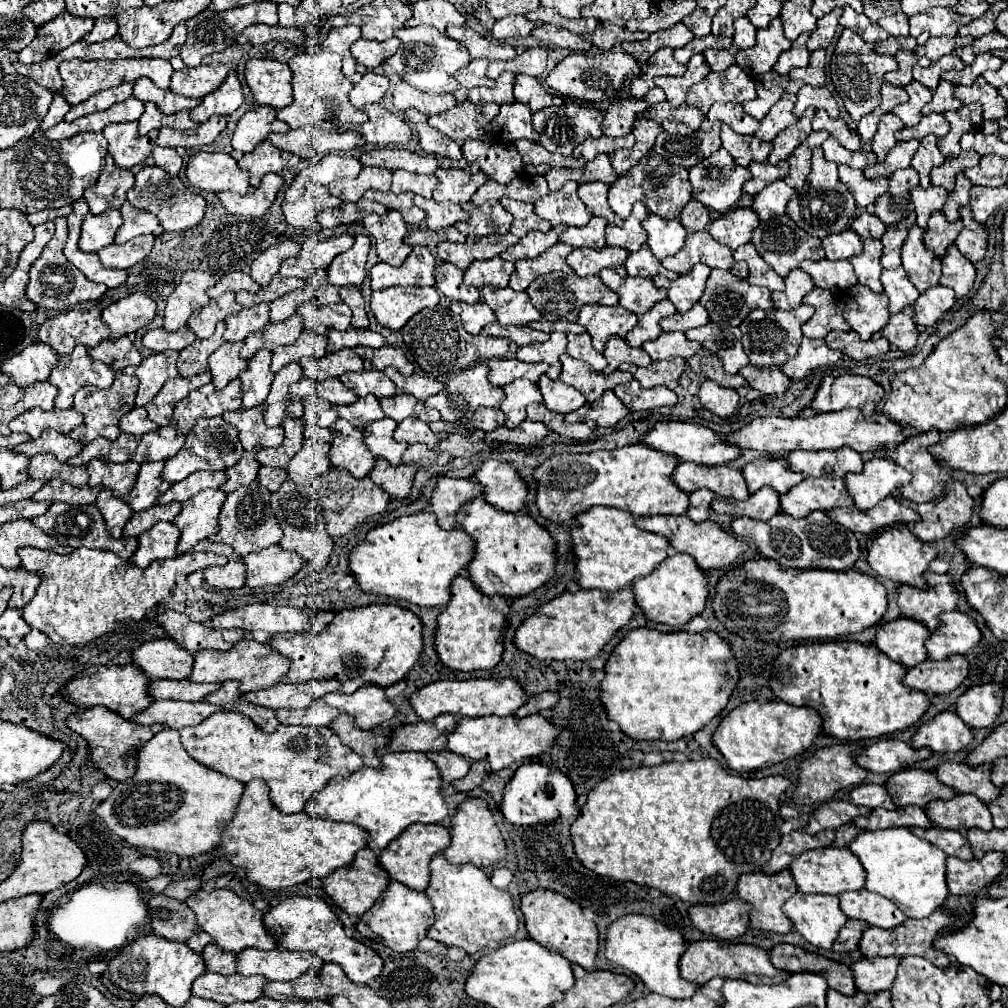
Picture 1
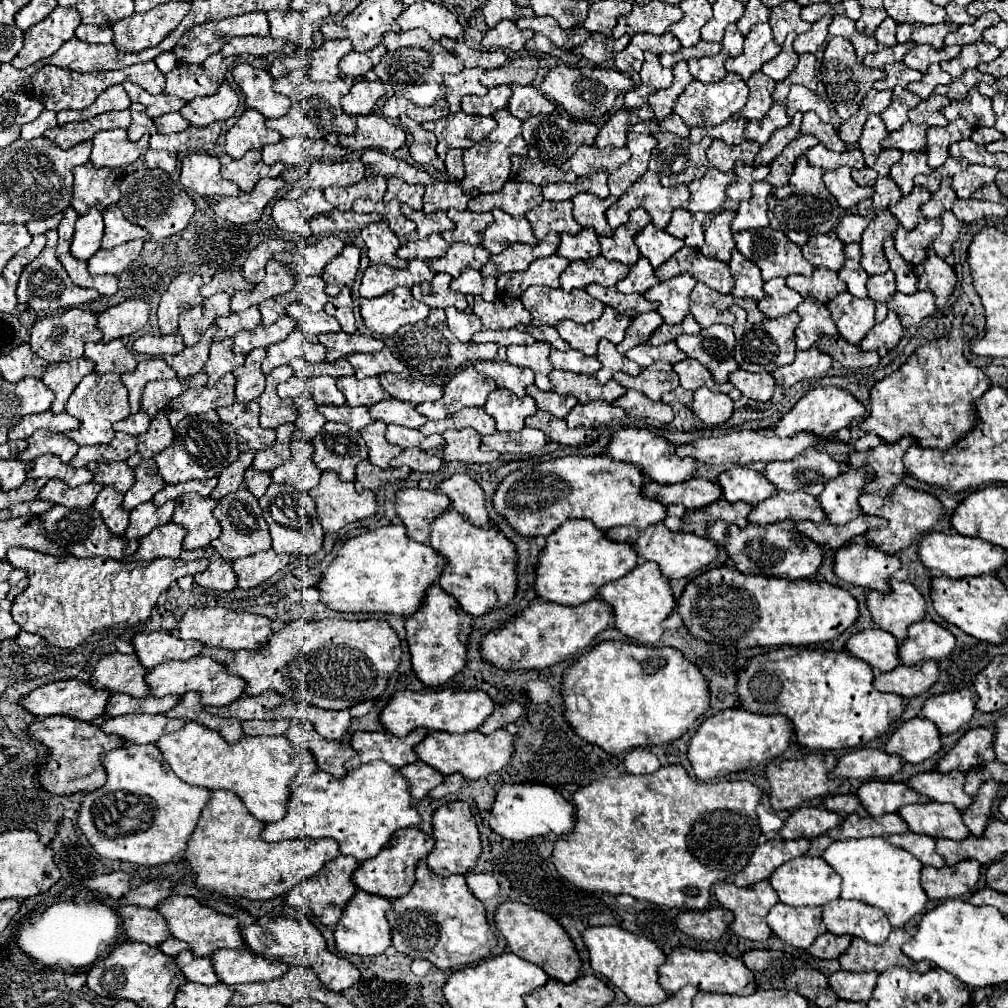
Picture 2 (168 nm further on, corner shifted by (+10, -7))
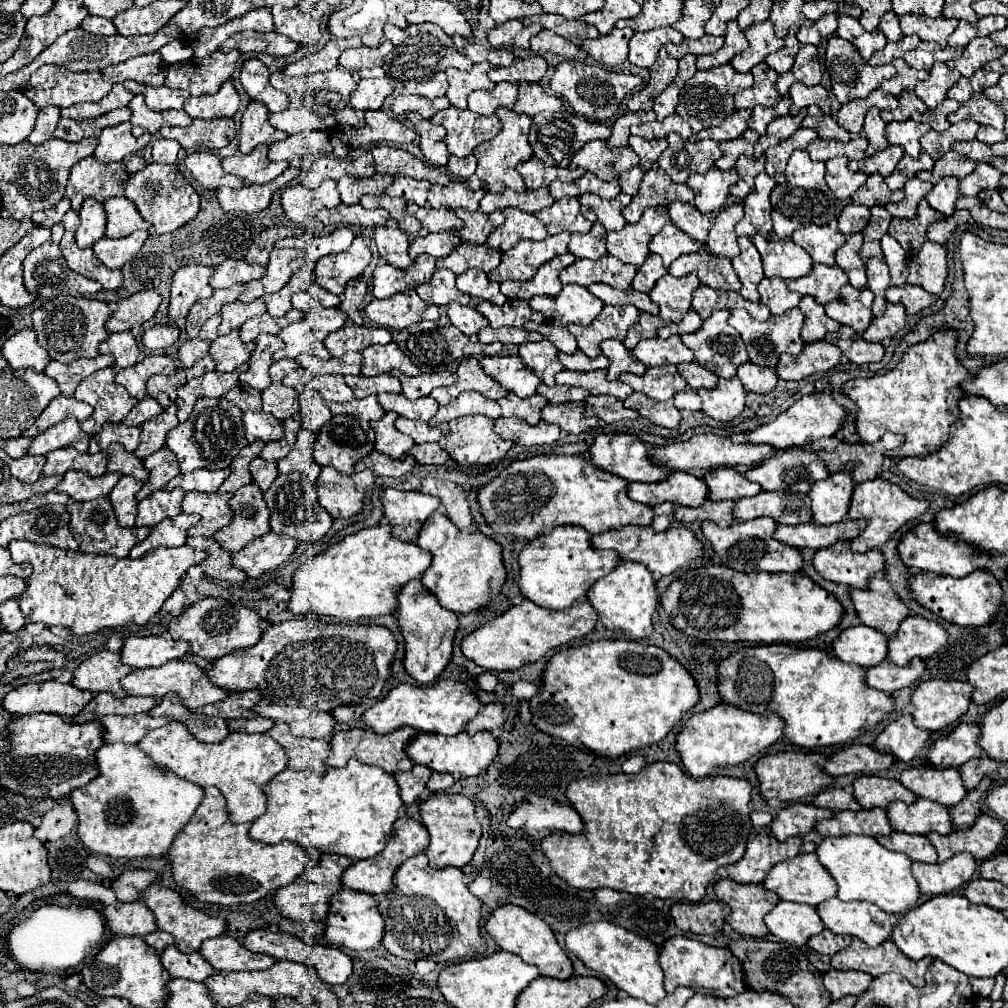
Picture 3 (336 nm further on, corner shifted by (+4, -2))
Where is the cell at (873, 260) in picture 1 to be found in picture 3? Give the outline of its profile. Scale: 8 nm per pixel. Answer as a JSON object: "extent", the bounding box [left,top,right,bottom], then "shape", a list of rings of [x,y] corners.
{"extent":[836,233,866,289],"shape":[[[856,233],[856,235],[848,235],[840,251],[836,251],[836,265],[846,271],[850,285],[856,289],[866,287],[866,265],[858,255],[860,247],[862,247],[862,233]]]}

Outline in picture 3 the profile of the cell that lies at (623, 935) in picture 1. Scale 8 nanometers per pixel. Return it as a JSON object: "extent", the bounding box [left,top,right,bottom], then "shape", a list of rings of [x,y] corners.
{"extent":[566,921,666,1003],"shape":[[[596,921],[568,931],[566,947],[576,957],[580,957],[586,963],[586,967],[610,979],[616,987],[626,991],[630,997],[644,999],[648,1003],[658,1003],[660,999],[666,997],[662,983],[662,967],[658,963],[658,949],[648,939],[610,921]]]}

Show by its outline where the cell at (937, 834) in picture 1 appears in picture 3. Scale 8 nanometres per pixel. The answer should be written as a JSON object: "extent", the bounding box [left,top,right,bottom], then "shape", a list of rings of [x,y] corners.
{"extent":[878,831,938,863],"shape":[[[894,831],[888,837],[878,837],[878,843],[884,845],[886,849],[906,853],[912,861],[922,861],[922,863],[936,863],[938,855],[934,845],[926,835],[908,835]]]}

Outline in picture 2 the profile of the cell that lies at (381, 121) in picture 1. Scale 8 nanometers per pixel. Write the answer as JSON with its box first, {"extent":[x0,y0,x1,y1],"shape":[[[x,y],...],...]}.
{"extent":[340,116,406,152],"shape":[[[358,116],[358,128],[352,136],[340,136],[340,144],[350,150],[378,148],[384,152],[394,152],[406,142],[406,134],[394,122],[378,116]]]}

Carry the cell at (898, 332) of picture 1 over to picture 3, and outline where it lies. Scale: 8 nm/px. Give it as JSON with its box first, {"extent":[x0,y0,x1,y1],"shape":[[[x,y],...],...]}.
{"extent":[862,303,906,343],"shape":[[[888,303],[884,315],[872,319],[870,327],[862,333],[862,337],[866,341],[872,341],[872,343],[880,343],[884,339],[892,339],[904,327],[904,319],[906,319],[904,305]]]}

